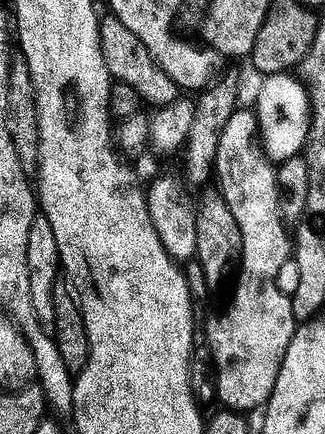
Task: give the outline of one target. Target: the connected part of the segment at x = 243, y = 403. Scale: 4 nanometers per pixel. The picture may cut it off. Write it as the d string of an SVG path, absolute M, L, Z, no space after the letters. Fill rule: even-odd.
M237 109L230 124L226 124L222 144L218 144L214 182L238 222L243 246L242 261L239 263L240 287L232 298L232 307L225 314L218 315L208 326L208 346L216 361L216 390L220 393L221 407L237 412L259 411L267 407L274 392L274 384L278 384L278 376L282 372L286 352L296 335L298 323L291 297L278 288L278 272L282 272L282 264L293 261L294 258L294 238L290 233L289 223L285 222L282 214L278 166L264 151L260 121L256 118L255 109Z

